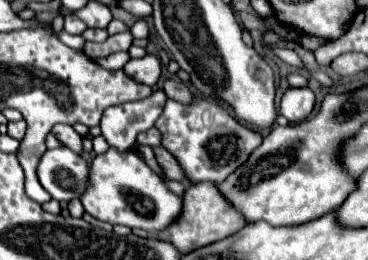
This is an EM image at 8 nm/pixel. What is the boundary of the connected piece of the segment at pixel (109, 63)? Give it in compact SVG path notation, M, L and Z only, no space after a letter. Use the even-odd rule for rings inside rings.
M114 52L114 54L110 54L108 58L100 58L98 60L98 64L100 66L104 66L104 68L108 68L108 70L118 70L118 68L124 68L124 64L130 60L130 56L128 56L128 52Z

